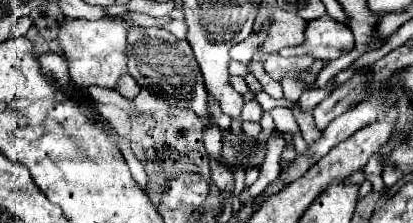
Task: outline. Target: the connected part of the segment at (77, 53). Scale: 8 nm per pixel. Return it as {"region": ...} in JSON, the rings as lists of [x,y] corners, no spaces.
{"region":[[[73,19],[65,23],[59,33],[59,43],[67,55],[67,65],[73,81],[79,87],[101,85],[115,89],[117,79],[123,73],[127,73],[127,57],[125,57],[127,33],[129,33],[129,25],[115,23],[109,19],[101,19],[101,21]]]}

